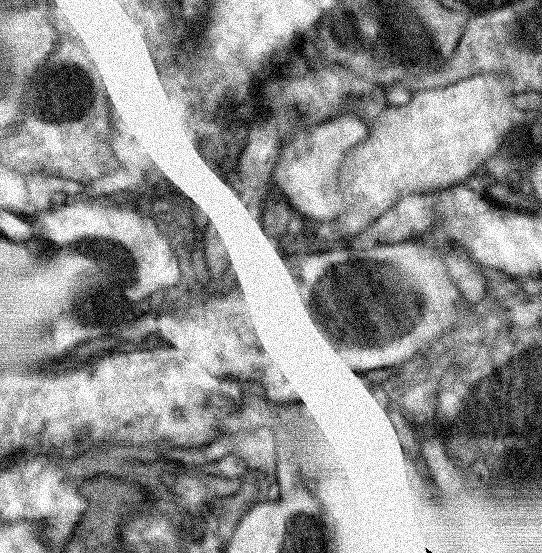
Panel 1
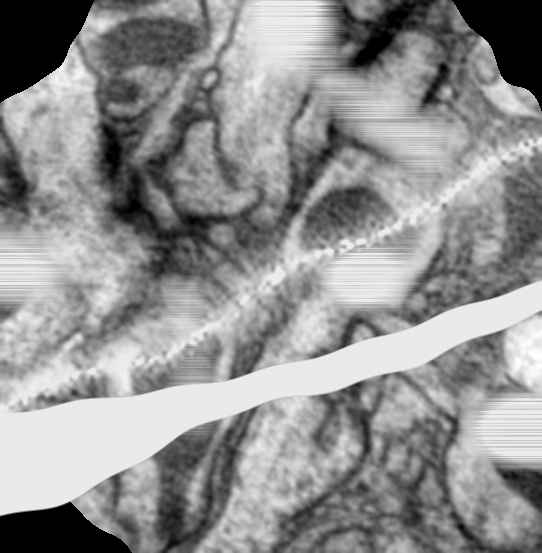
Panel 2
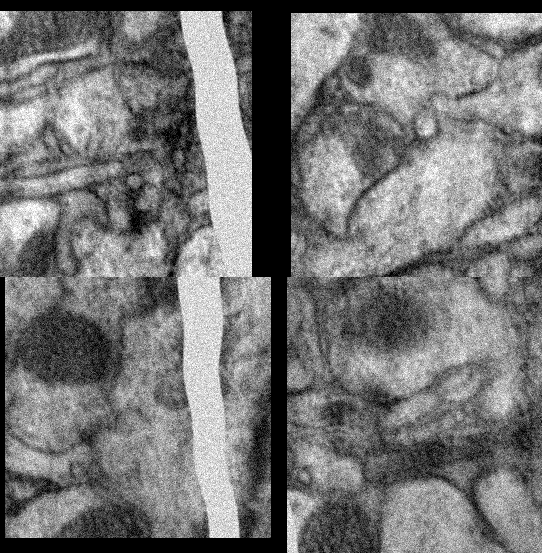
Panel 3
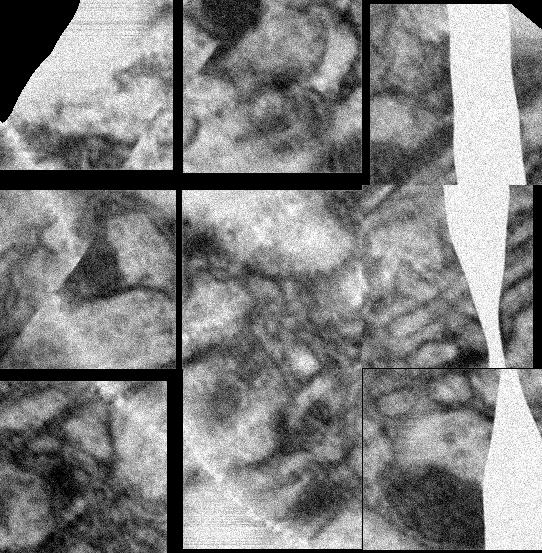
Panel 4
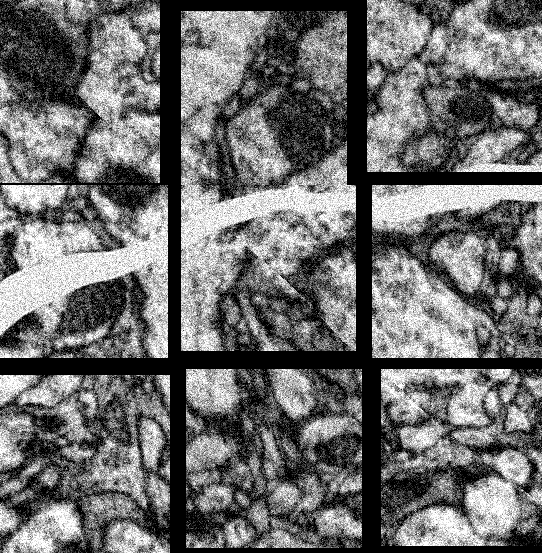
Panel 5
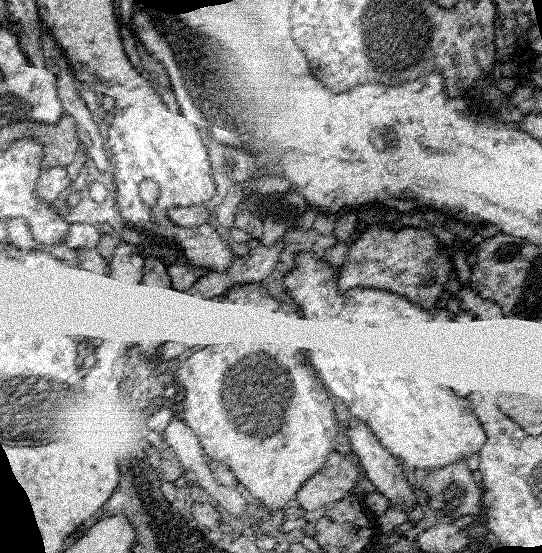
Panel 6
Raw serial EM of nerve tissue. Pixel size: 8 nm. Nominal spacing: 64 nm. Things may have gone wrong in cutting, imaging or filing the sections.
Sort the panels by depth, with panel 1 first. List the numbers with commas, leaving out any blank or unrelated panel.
1, 2, 6, 3, 4, 5

